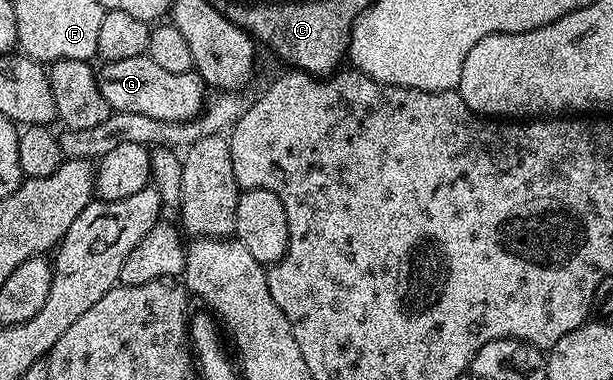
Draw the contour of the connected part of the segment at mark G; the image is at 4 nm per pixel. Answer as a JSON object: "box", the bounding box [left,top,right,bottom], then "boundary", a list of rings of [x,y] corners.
{"box":[97,54,209,123],"boundary":[[[148,54],[103,63],[98,68],[97,78],[101,97],[105,97],[112,112],[145,113],[145,117],[157,117],[157,121],[188,123],[190,119],[198,119],[209,98],[209,88],[198,71],[192,69],[185,73],[169,73]]]}

